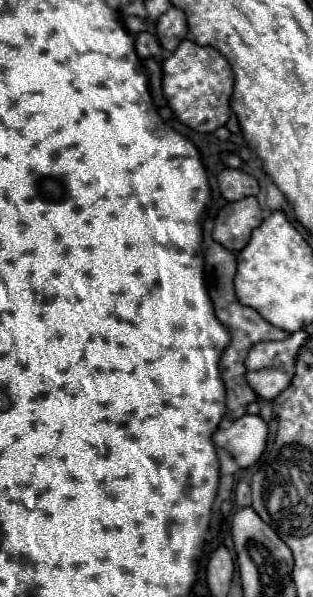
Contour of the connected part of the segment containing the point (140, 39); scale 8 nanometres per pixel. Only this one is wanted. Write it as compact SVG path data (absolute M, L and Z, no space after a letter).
M139 32L137 36L137 42L135 42L135 48L137 48L137 54L139 54L139 58L143 60L143 58L149 58L149 56L159 56L159 52L161 52L161 46L159 46L159 42L157 42L157 38L153 36L153 34L149 34L149 32Z

